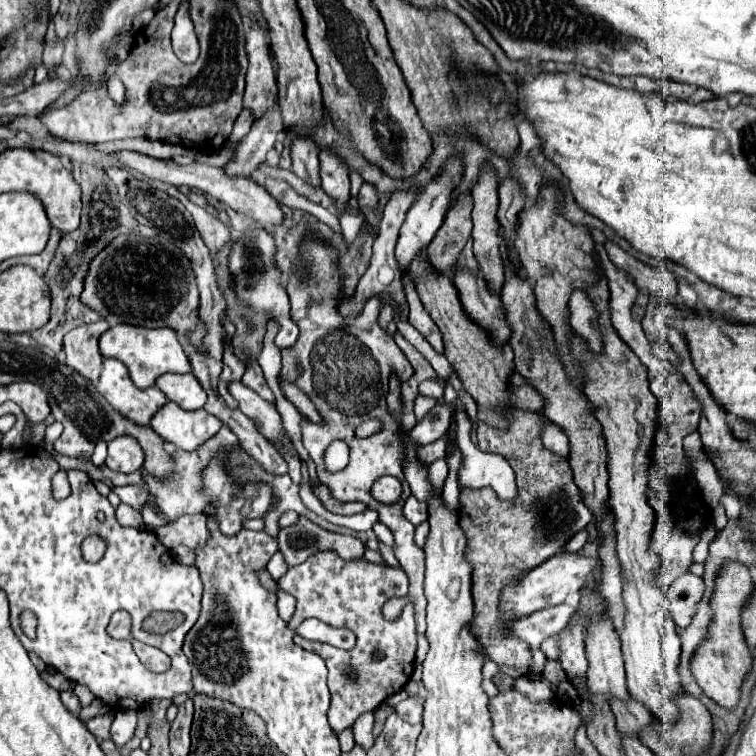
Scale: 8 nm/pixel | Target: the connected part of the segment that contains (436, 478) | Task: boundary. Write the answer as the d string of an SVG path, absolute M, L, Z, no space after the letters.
M445 459L433 461L429 465L429 475L431 475L431 483L433 483L435 493L441 493L443 483L445 483L445 477L447 477L447 463L445 463Z

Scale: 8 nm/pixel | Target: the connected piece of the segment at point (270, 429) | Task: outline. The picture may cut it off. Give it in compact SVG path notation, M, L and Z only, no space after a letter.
M241 381L229 383L229 393L239 401L239 409L255 423L257 431L275 447L283 451L293 451L289 433L283 427L283 419L275 403L261 399L253 389L245 387Z

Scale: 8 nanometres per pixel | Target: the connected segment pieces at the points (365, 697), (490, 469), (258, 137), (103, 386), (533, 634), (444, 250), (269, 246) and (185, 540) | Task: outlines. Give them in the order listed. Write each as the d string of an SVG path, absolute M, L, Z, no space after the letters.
M323 551L309 557L305 563L297 567L289 567L289 571L281 577L279 585L297 599L297 611L293 613L287 627L295 631L301 621L315 617L333 627L351 629L357 637L353 649L343 651L331 647L327 643L307 641L299 635L293 637L295 645L305 651L317 653L327 669L327 687L331 691L331 707L329 707L329 725L335 733L341 733L355 725L355 719L367 711L377 709L387 697L401 691L411 679L407 671L415 667L415 651L417 651L417 635L413 621L413 605L405 605L403 613L395 621L387 621L381 613L381 607L393 597L405 597L407 593L407 577L397 567L381 567L361 561L341 561L335 553Z
M463 407L453 415L457 445L463 453L463 467L459 471L459 485L470 489L479 489L485 485L491 487L501 499L511 501L517 495L515 473L509 463L499 455L487 455L477 445L471 443L471 419Z
M279 103L271 107L271 111L265 113L263 119L257 119L251 127L251 131L241 139L241 145L237 147L235 161L223 167L231 175L245 175L257 171L259 163L265 161L265 155L273 149L277 135L283 131L281 121L281 109Z
M119 359L103 361L103 371L97 383L97 391L103 393L103 397L119 413L143 425L149 425L157 409L167 403L167 397L157 387L149 387L145 391L137 389L127 373L127 367Z
M557 605L557 607L549 607L549 609L541 609L521 621L517 621L511 627L511 633L519 639L523 639L529 647L539 647L543 639L547 639L549 635L559 633L565 623L571 619L573 615L573 607L569 605Z
M471 193L459 195L453 207L449 209L447 219L437 231L435 239L429 243L427 259L437 271L453 267L467 239L471 237L471 227L473 227L471 209L473 209Z
M247 229L239 243L235 243L233 253L229 257L229 271L233 273L235 279L235 291L243 301L247 301L255 311L267 311L269 317L277 319L281 323L281 331L277 335L277 345L279 347L291 347L295 345L299 337L299 327L291 321L289 313L289 297L285 289L279 283L281 273L273 265L273 255L275 255L275 245L273 237L263 233L261 229Z
M201 513L197 515L183 515L155 531L161 545L167 549L175 549L179 545L185 545L189 549L195 549L197 545L203 545L209 539L207 521Z

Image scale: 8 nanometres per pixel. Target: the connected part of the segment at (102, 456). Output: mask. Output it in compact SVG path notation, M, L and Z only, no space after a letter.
M98 439L95 443L94 453L91 462L95 466L100 466L107 457L107 443L102 439Z

